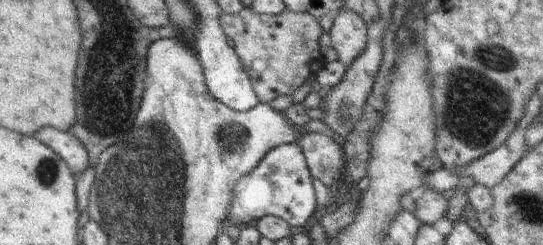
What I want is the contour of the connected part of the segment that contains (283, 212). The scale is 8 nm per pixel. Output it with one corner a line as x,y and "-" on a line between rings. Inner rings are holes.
292,142
268,151
252,173
240,177
240,181
234,185
234,199
228,209
228,219
243,226
255,223
266,215
274,215
292,227
304,227
317,206
304,154
300,146

